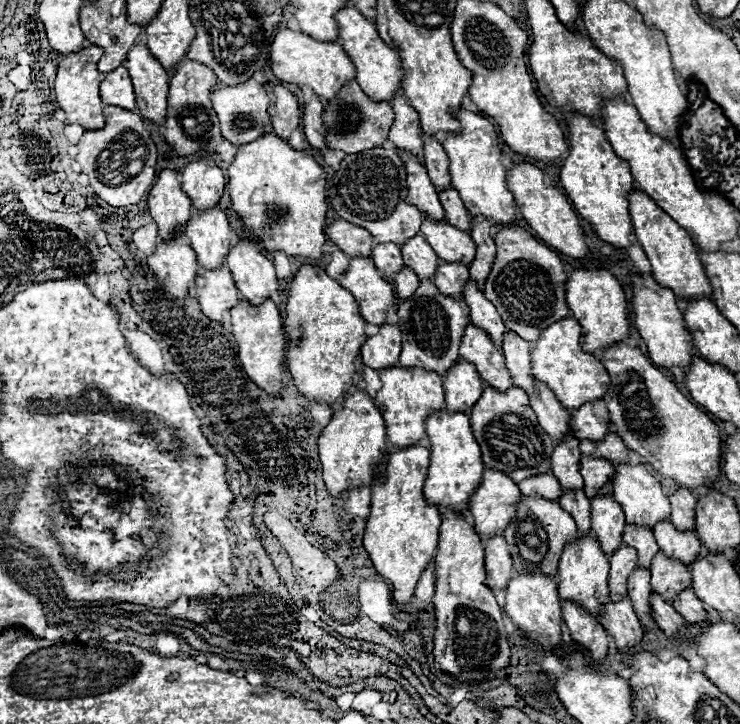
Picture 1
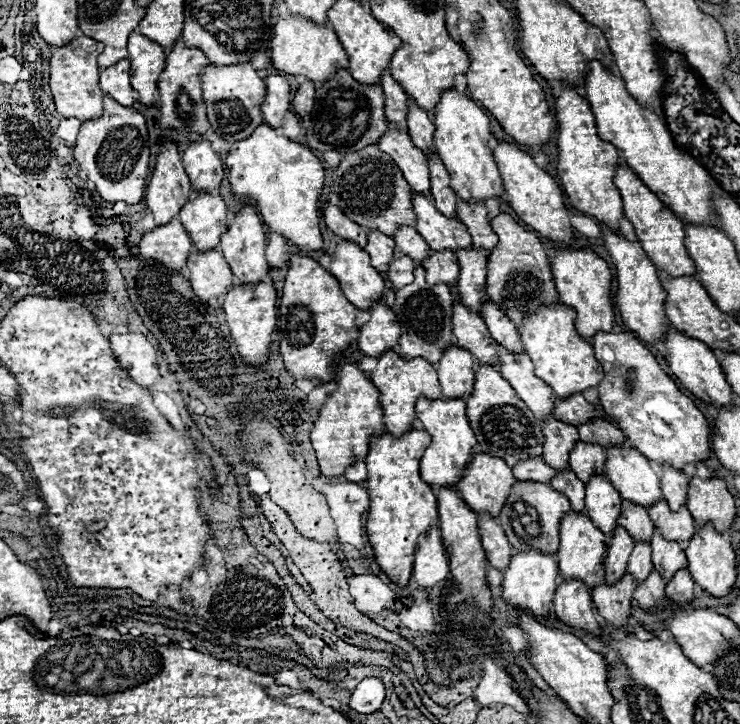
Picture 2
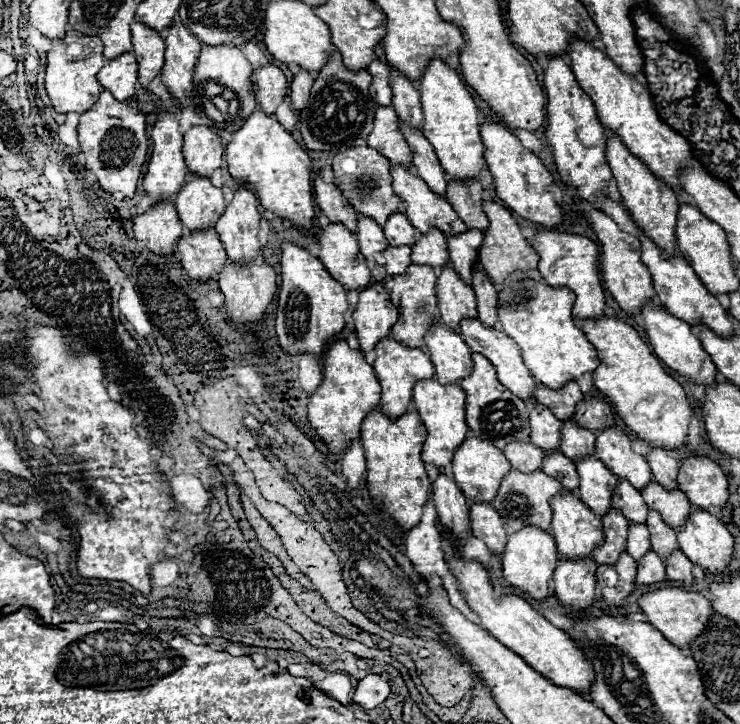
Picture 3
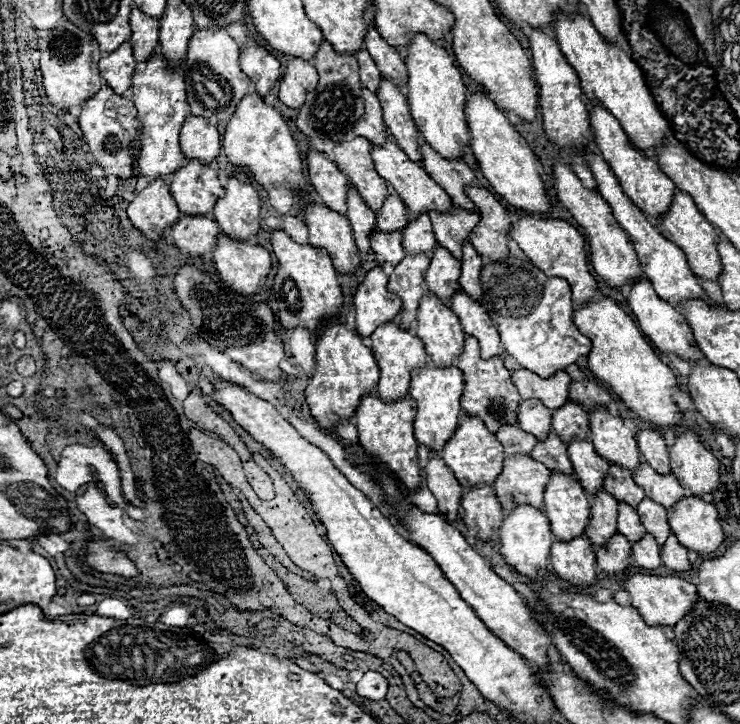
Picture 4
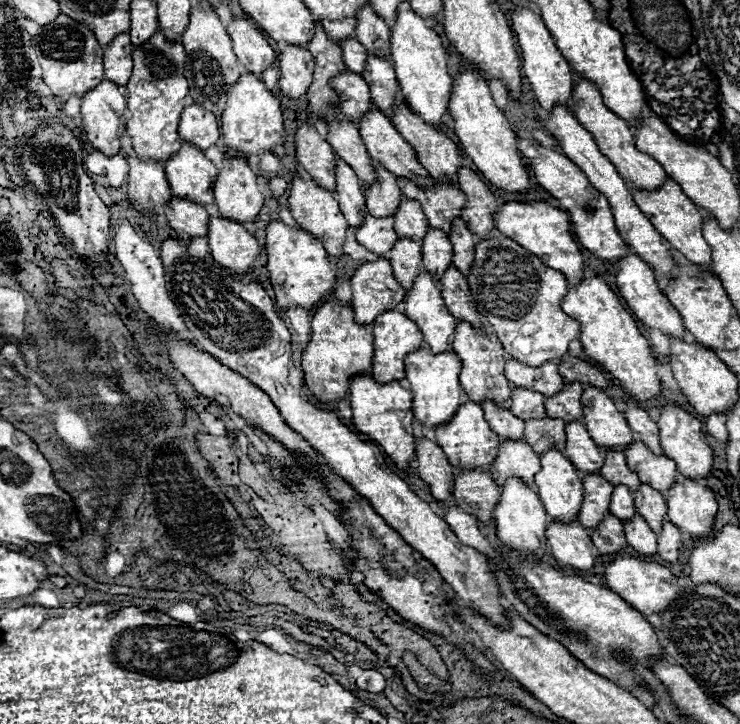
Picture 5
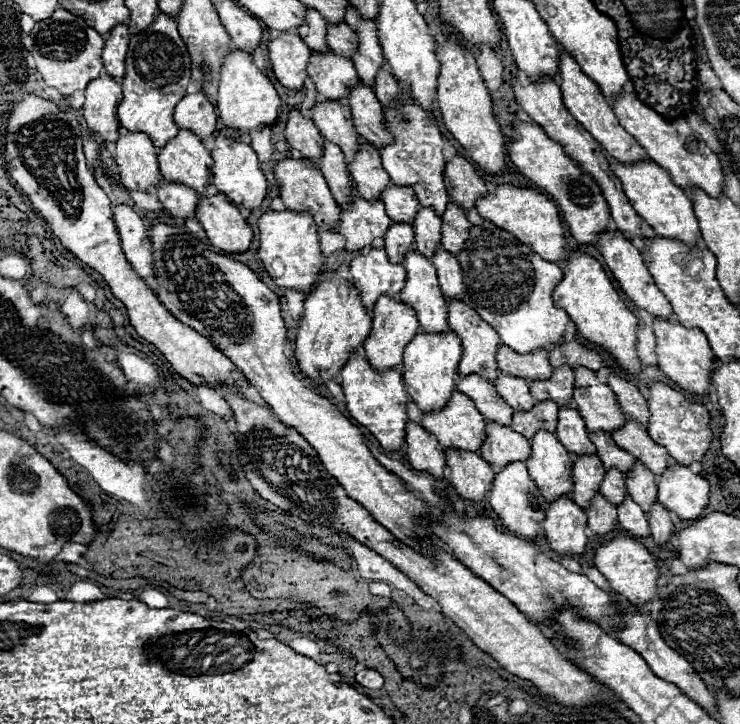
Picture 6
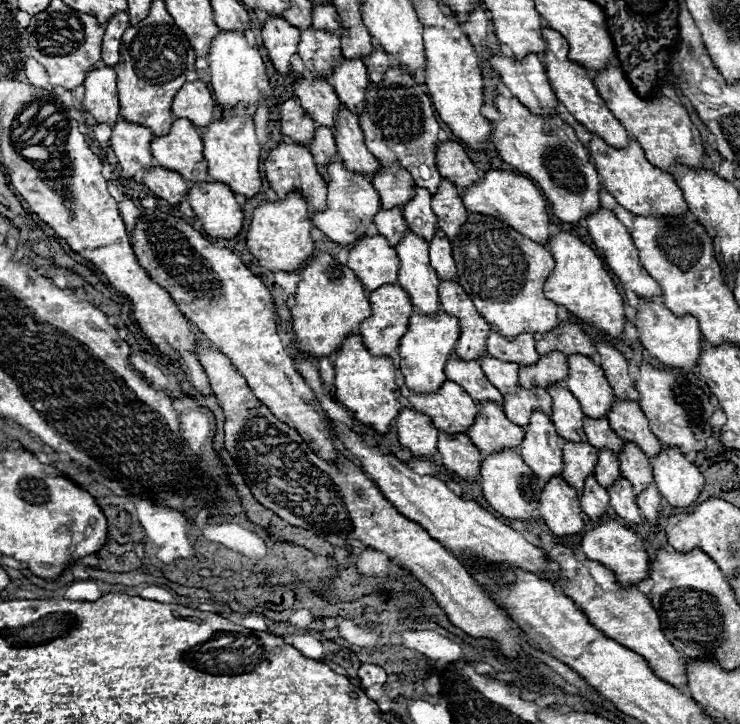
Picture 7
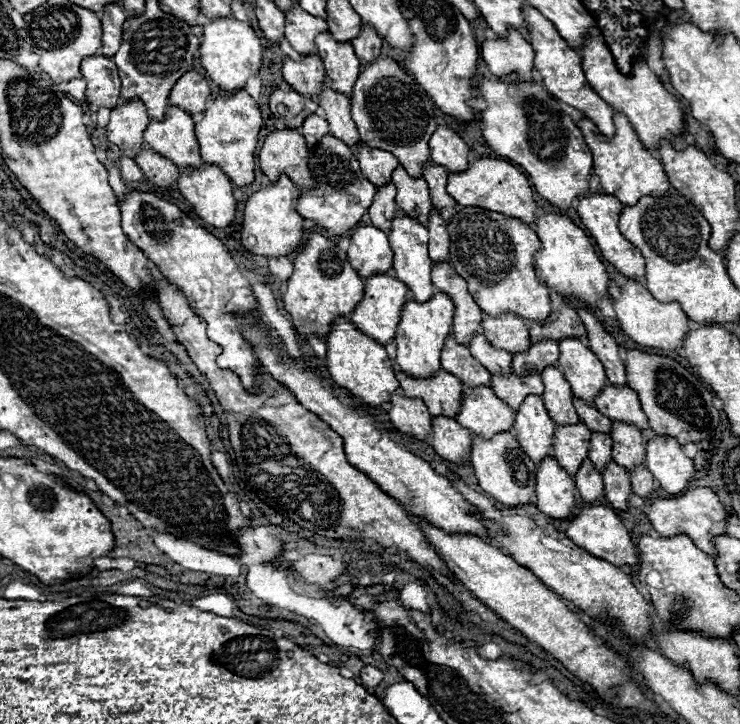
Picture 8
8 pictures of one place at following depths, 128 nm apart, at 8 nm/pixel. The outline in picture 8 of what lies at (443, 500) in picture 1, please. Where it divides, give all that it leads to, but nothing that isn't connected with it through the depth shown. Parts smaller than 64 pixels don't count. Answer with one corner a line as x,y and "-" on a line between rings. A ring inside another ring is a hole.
436,292
428,302
418,304
418,302
406,302
402,310
402,320
396,330
396,344
398,344
398,358
396,362
400,364
402,372
408,376
432,376
440,368
440,352
444,346
446,336
452,332
452,318
454,318
454,304
452,300

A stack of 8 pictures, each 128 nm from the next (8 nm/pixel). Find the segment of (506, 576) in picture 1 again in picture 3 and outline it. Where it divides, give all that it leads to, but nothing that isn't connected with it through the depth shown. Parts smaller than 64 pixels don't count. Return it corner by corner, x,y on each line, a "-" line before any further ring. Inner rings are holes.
474,502
470,506
470,520
472,520
472,536
480,538
492,554
502,554
506,548
508,534
504,530
504,522
498,512
484,502

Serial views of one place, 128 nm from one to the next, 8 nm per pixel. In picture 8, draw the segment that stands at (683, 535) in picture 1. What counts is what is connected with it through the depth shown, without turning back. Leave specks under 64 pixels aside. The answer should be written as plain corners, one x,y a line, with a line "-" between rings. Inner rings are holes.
604,386
602,394
596,398
596,408
610,420
634,424
642,432
648,430
646,414
640,408
640,400
632,388

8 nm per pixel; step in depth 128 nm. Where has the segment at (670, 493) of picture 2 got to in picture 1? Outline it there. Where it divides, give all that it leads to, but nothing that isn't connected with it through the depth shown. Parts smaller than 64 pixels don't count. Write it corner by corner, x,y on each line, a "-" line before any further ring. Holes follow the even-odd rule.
678,488
672,496
670,496
670,504
672,504
672,524
678,530
688,530
694,532
696,528
696,516
694,516
694,508
696,508
696,496
686,490
686,488

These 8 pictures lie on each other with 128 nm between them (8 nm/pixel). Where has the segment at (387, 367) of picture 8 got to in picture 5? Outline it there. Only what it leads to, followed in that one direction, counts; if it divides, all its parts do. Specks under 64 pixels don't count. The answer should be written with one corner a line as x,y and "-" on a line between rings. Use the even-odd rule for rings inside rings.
364,374
350,380
350,402
356,430
368,436
370,442
376,442
400,470
406,470
410,466
416,452
416,442
412,434
412,400
412,394
404,390
398,382
378,384

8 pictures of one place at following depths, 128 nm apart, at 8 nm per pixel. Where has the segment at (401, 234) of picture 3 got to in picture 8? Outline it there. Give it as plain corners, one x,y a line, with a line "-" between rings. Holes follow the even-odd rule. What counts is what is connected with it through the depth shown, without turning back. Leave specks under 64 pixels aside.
324,86
324,90
320,92
320,108
326,112
330,134
338,136
338,140
350,144
352,150
356,150
360,136
354,128
354,120
350,120
350,100
344,94
334,92
330,86

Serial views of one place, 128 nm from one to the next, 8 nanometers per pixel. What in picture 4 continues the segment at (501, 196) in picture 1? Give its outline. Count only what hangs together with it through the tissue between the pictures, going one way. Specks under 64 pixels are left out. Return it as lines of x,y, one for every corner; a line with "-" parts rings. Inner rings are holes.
418,34
410,42
404,64
408,68
408,104
422,138
440,156
462,158
464,150
470,148
470,132
464,114
466,86
452,58
436,42
432,42
424,34

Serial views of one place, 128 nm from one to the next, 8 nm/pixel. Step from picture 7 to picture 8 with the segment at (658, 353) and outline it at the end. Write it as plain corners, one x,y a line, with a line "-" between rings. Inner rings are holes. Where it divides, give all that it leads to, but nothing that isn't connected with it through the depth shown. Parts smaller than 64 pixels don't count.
636,280
626,282
626,286
620,290
620,300
614,302
614,310
618,314
618,322
622,326
622,330
640,346
646,348
656,348
656,350
666,350
666,352
674,352
678,348
682,348
682,340
688,332
690,320
686,316
686,312
680,308
680,304
664,304
658,302
644,284
638,284

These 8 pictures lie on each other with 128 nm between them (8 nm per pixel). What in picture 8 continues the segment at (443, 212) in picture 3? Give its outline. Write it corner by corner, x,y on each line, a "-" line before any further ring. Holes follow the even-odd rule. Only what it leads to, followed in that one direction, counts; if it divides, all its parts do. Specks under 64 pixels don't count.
320,34
316,36
316,46
326,66
330,86
350,98
350,88
354,88
354,80
358,78
358,72
362,68
362,62
354,54
352,44
336,42
332,34

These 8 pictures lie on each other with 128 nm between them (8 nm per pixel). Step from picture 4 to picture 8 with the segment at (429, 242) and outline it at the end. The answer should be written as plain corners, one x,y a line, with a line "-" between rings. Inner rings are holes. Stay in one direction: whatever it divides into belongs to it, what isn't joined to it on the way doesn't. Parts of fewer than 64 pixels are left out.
362,142
358,144
356,154
358,154
356,158
360,162
362,174
376,188
382,188
382,184
392,182
392,172
394,172
394,168
400,166
398,158
394,158
390,152
384,152
380,148
370,148
370,146
362,144

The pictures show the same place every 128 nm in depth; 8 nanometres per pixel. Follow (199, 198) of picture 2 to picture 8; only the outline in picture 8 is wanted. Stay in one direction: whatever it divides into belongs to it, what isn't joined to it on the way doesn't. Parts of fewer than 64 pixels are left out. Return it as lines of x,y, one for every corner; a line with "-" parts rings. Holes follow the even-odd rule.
176,106
166,110
164,122
152,120
148,124
144,140
154,152
172,160
178,168
200,168
204,164
194,134
194,120

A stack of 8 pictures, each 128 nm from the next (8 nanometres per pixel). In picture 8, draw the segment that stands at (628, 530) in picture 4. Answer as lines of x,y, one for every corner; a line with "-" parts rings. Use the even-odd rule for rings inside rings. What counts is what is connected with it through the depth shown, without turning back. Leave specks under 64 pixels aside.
592,434
588,458
598,472
604,472
606,462
612,462
612,440
606,434

